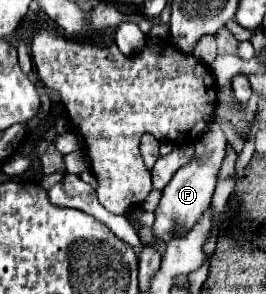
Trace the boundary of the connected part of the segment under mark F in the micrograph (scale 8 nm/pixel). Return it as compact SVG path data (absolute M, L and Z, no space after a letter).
M210 125L208 131L204 131L198 137L198 141L194 145L194 157L184 167L180 167L178 173L172 177L172 181L164 187L160 205L156 209L156 223L154 223L156 239L168 243L172 239L174 225L176 225L176 229L186 231L188 227L192 227L198 221L200 213L204 213L204 209L210 207L218 171L226 157L226 147L228 147L228 141L218 125Z

